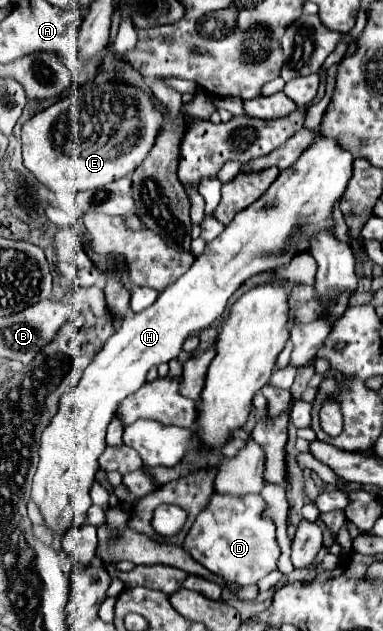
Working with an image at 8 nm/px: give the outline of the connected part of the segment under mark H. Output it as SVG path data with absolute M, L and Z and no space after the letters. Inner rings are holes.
M320 138L304 150L292 168L280 172L278 180L260 200L238 212L224 232L206 244L206 250L194 260L190 270L160 292L150 308L120 322L78 384L62 396L58 414L40 438L40 462L34 474L32 500L40 506L46 526L56 536L84 522L86 510L92 504L90 486L100 468L98 458L106 448L106 426L120 400L142 388L152 366L176 358L188 336L206 330L222 316L228 298L244 280L288 264L298 252L308 252L308 240L318 230L334 226L330 210L348 186L352 160L336 142Z

